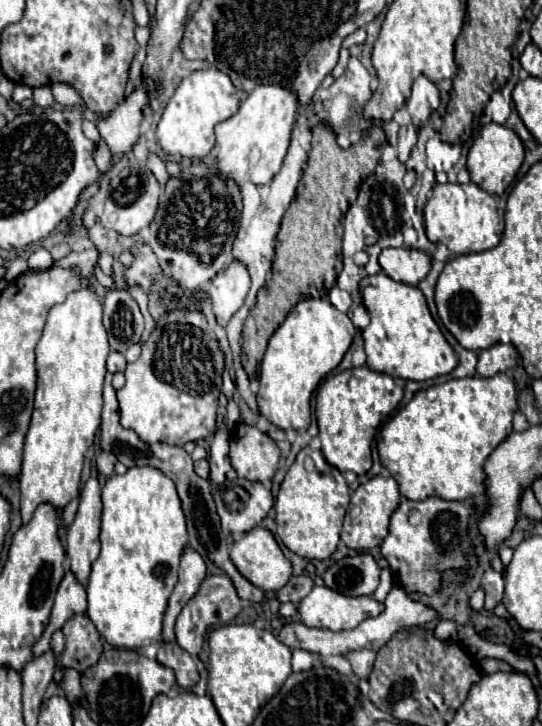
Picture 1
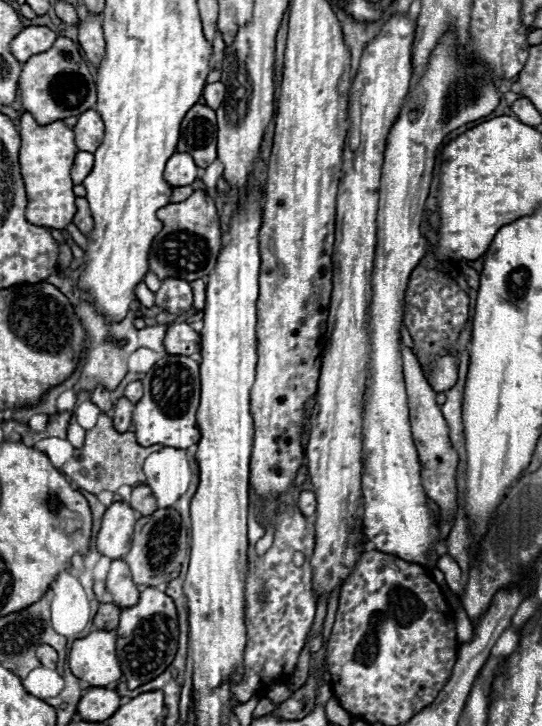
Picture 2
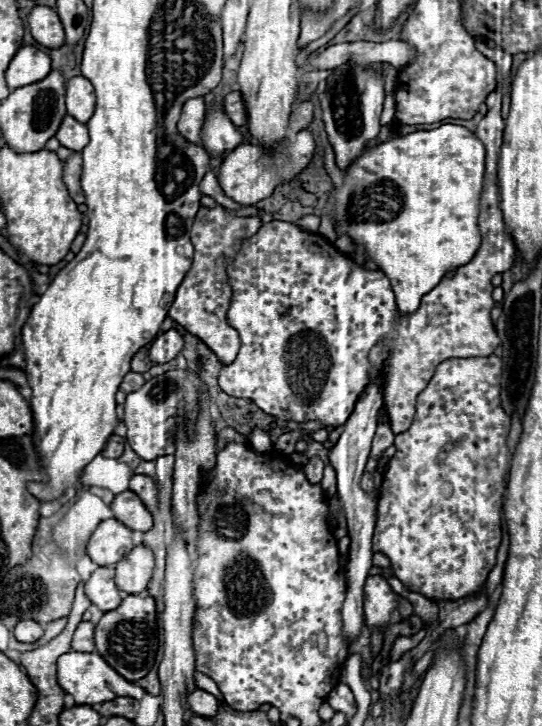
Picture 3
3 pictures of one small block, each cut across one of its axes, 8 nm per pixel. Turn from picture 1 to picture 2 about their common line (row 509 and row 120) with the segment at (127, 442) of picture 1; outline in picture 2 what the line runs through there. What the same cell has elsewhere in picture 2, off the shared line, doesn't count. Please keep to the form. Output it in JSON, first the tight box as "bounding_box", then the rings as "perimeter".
{"bounding_box":[176,104,216,168],"perimeter":[[[196,104],[182,120],[176,152],[186,152],[198,168],[216,160],[216,114],[212,108]]]}

